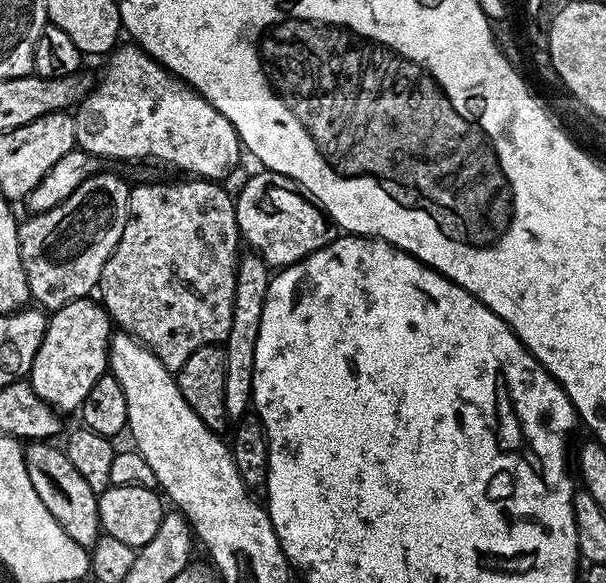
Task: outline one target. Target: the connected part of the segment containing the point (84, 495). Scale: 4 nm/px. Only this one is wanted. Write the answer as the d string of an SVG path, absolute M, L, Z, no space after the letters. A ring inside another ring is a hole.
M33 440L24 447L26 469L30 473L30 485L34 485L34 493L46 509L62 525L62 529L75 543L82 544L86 549L100 538L102 534L99 521L98 492L86 485L84 478L74 469L70 457L66 457L63 446L47 440Z

